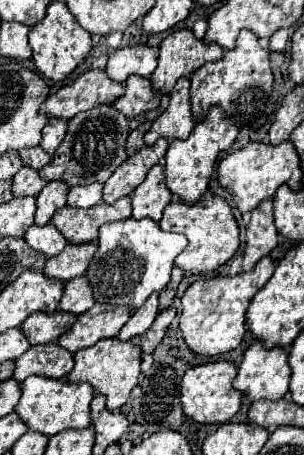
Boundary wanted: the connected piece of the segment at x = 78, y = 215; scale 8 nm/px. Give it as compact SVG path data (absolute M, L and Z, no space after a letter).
M124 196L116 200L114 204L96 204L94 208L60 208L50 224L60 230L60 234L66 238L68 244L88 244L94 242L98 236L98 228L106 222L118 222L126 220L132 214L130 196Z

